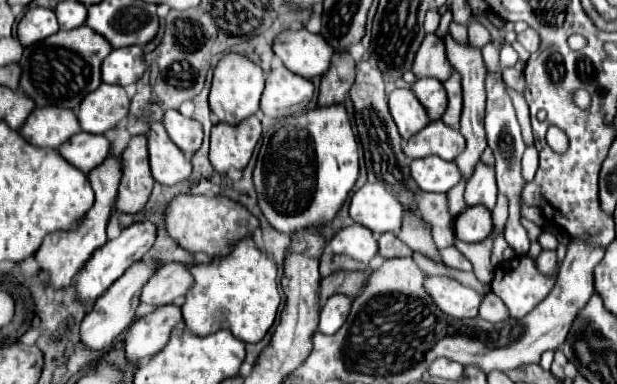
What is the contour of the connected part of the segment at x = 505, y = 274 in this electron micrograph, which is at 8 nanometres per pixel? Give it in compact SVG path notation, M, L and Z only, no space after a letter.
M517 255L495 267L491 289L509 307L511 317L521 319L547 297L555 277L545 277L533 259Z

